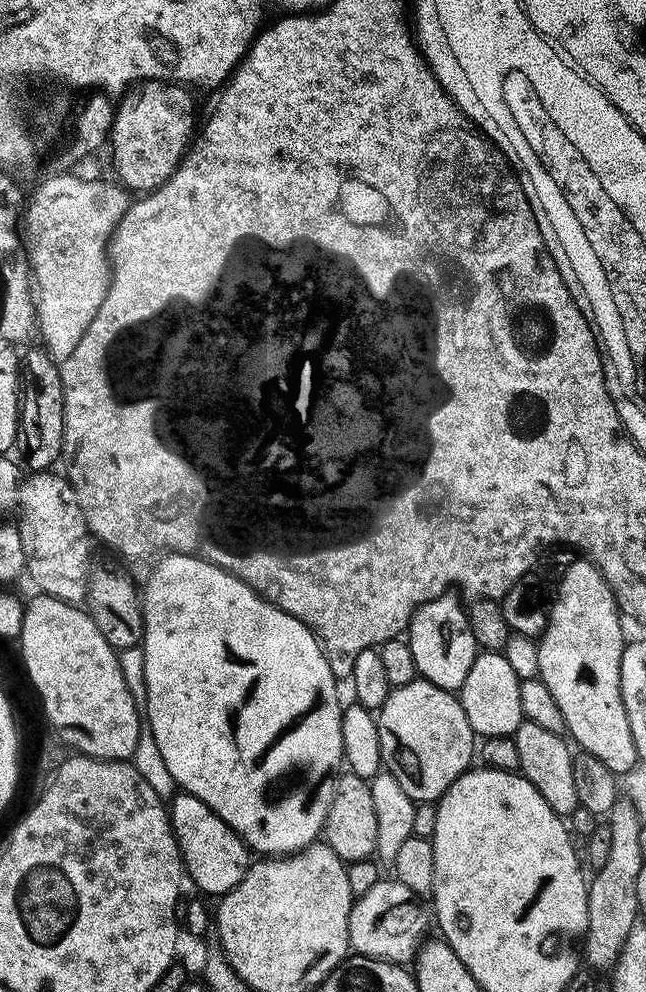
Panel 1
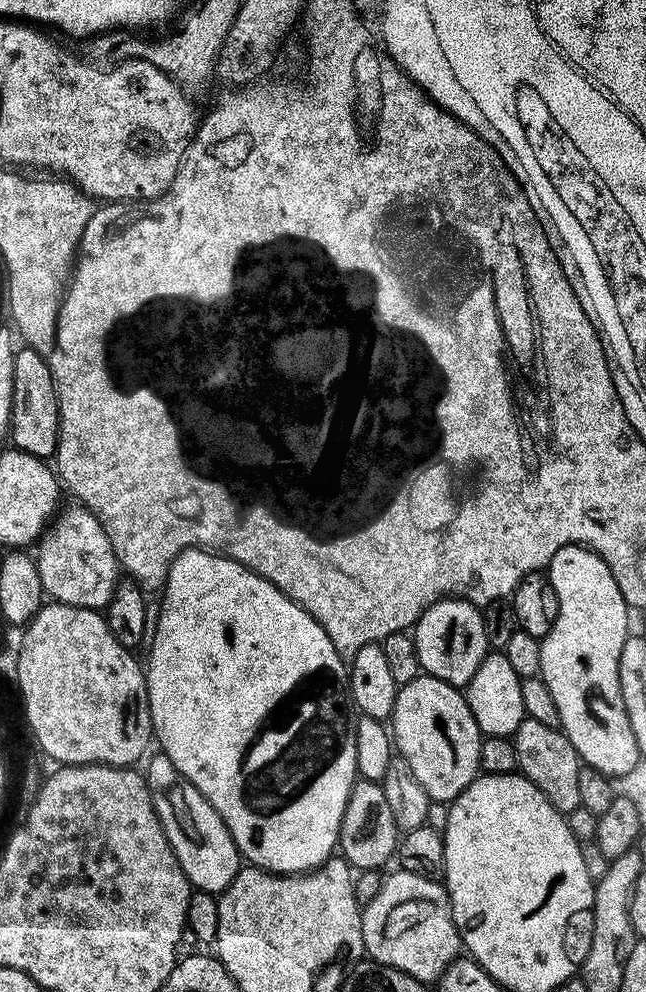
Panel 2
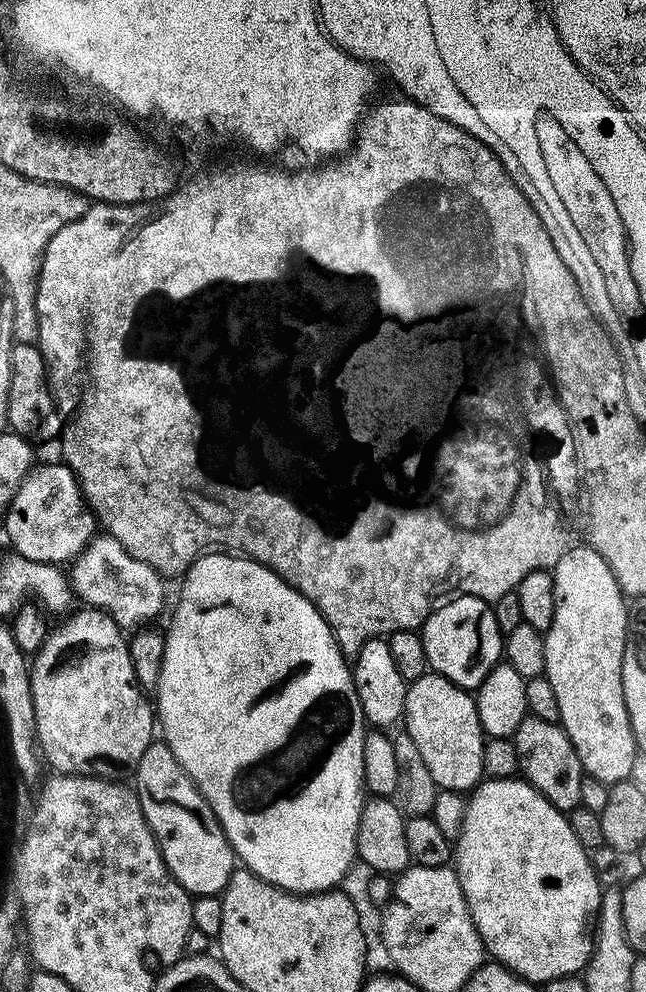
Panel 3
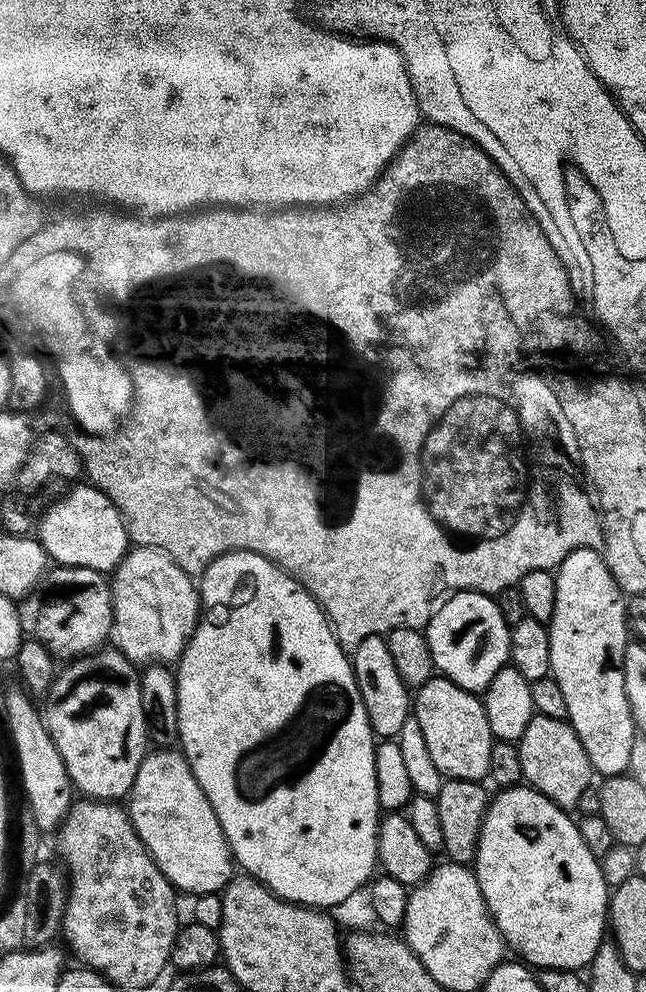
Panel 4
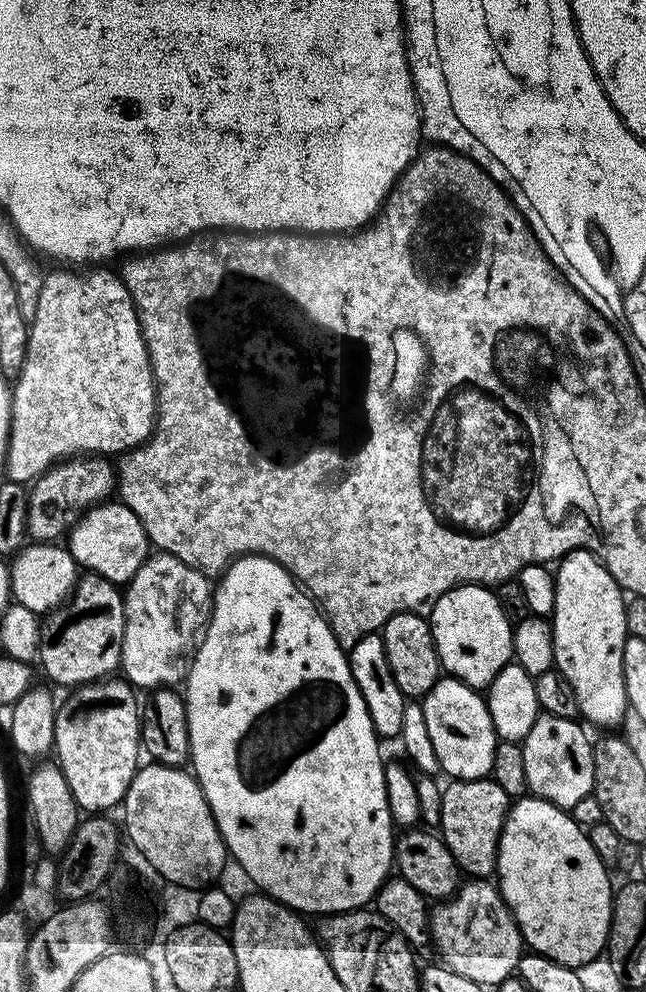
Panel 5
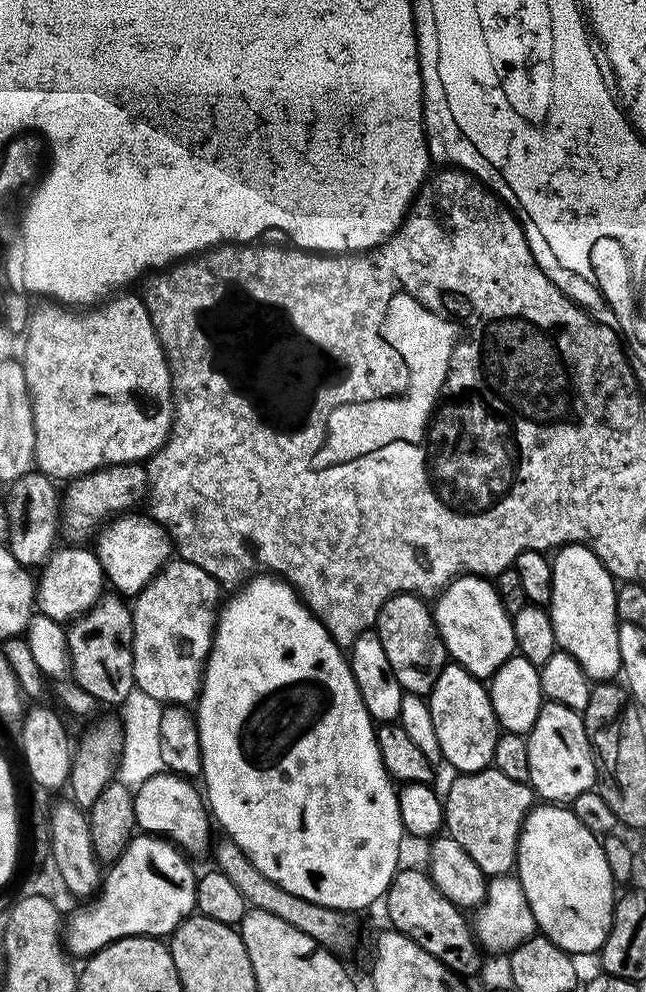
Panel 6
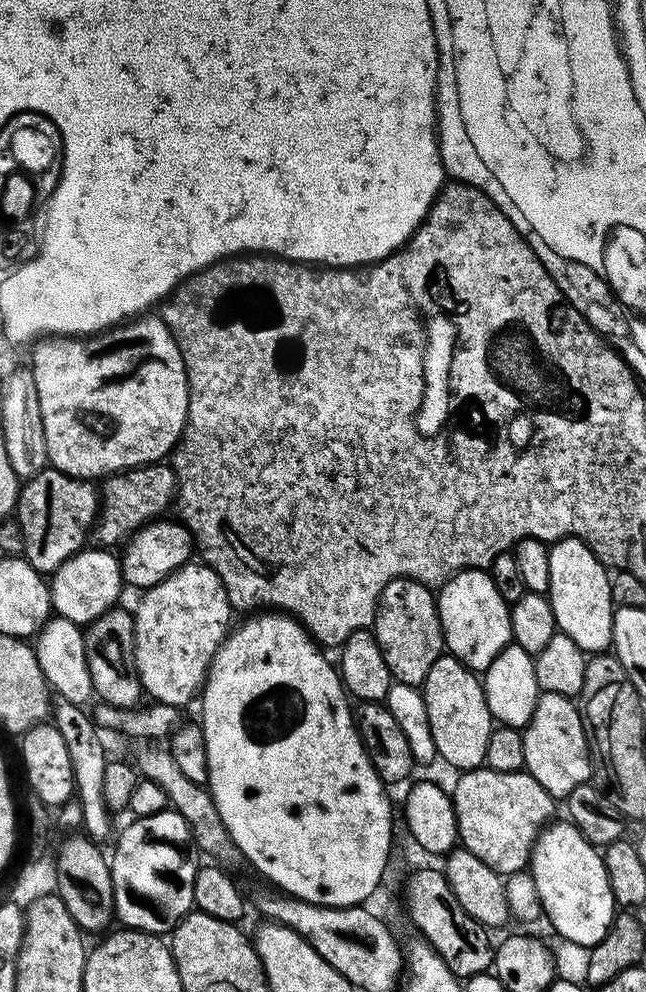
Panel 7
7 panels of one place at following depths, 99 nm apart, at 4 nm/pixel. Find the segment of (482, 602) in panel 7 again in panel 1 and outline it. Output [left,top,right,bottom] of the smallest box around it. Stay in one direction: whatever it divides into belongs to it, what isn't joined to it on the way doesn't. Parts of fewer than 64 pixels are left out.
[406,594,478,693]

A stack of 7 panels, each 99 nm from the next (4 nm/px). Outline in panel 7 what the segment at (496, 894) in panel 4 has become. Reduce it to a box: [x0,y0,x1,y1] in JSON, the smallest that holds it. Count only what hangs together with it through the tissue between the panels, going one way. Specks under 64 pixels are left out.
[530,822,618,950]

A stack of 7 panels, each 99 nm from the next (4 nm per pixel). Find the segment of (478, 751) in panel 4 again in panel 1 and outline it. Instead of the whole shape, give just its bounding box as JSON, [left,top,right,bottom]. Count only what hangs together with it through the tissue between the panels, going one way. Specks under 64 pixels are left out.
[376,678,478,802]

